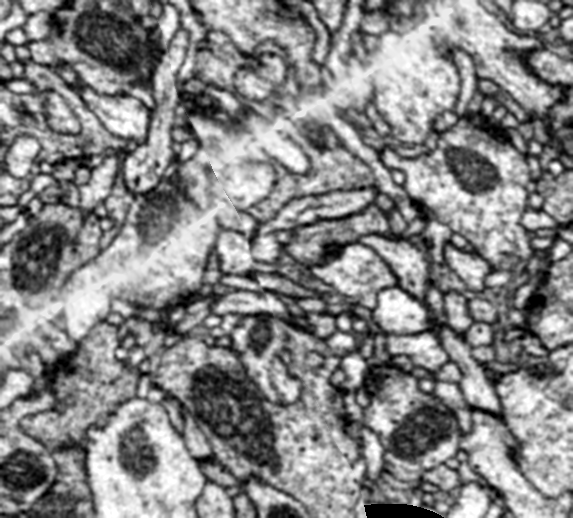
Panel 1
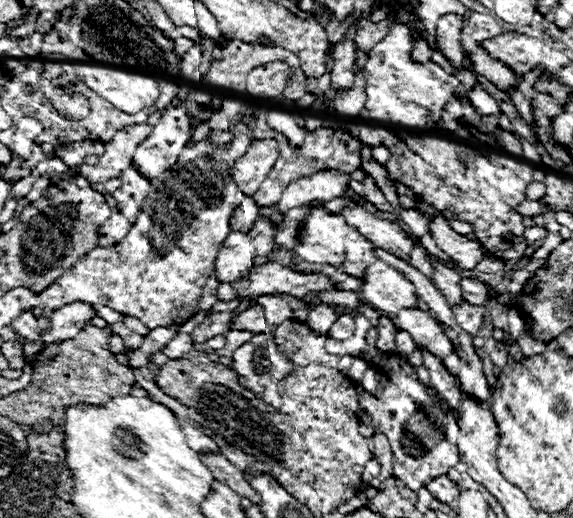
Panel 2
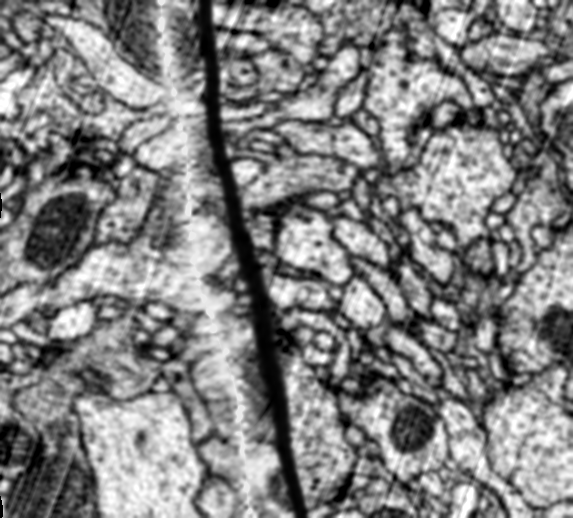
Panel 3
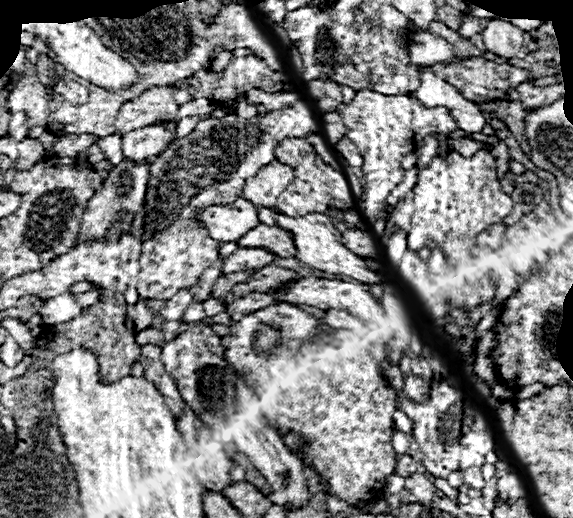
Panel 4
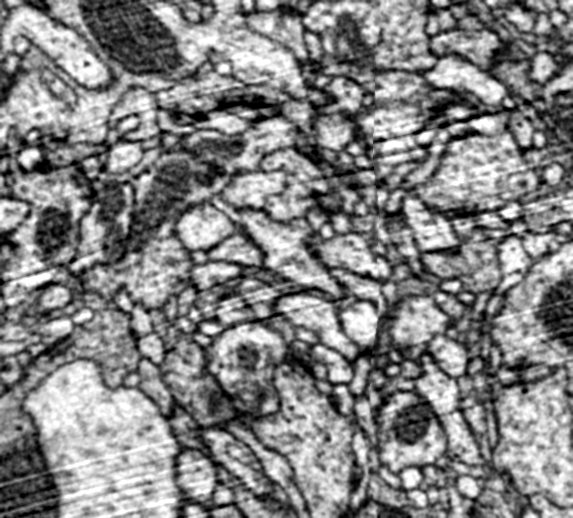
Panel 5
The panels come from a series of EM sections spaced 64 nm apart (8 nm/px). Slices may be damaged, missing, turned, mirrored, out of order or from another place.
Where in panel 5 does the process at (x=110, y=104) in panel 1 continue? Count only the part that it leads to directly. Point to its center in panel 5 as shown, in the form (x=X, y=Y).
(x=65, y=46)

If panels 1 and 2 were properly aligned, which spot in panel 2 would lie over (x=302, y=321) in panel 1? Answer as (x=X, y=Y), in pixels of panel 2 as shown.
(x=304, y=316)

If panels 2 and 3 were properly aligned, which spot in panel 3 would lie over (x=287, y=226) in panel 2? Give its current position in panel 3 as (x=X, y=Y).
(x=272, y=234)

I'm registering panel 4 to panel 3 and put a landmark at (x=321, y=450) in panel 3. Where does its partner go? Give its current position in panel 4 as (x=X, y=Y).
(x=366, y=447)

